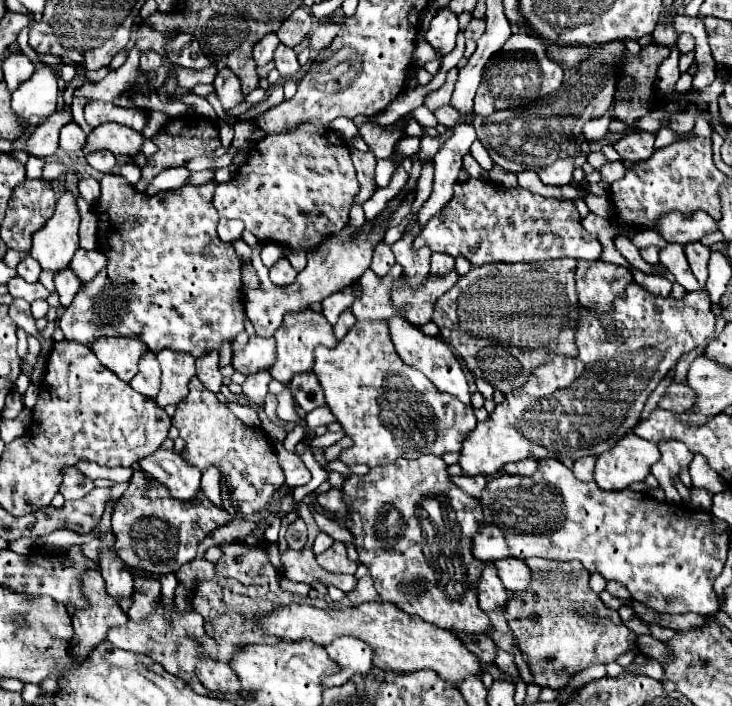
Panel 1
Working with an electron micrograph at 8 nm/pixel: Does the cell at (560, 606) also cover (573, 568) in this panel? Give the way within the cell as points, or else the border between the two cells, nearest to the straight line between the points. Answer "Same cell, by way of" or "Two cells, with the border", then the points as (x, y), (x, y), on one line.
Same cell, by way of (564, 585)

